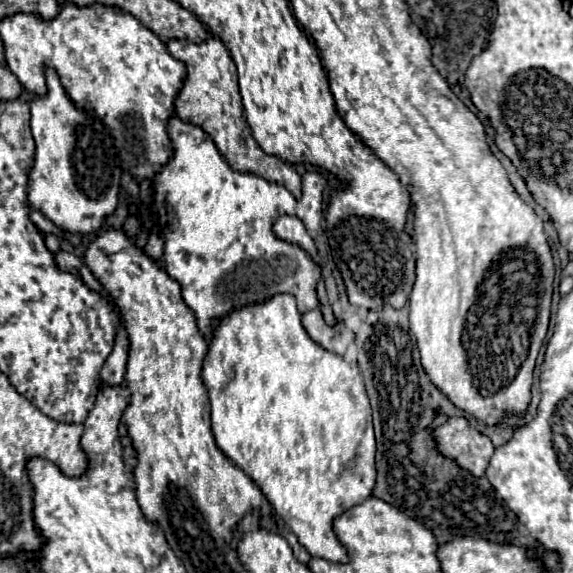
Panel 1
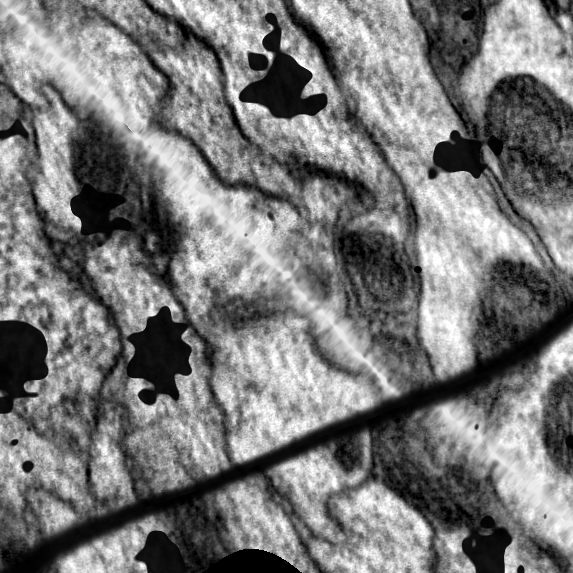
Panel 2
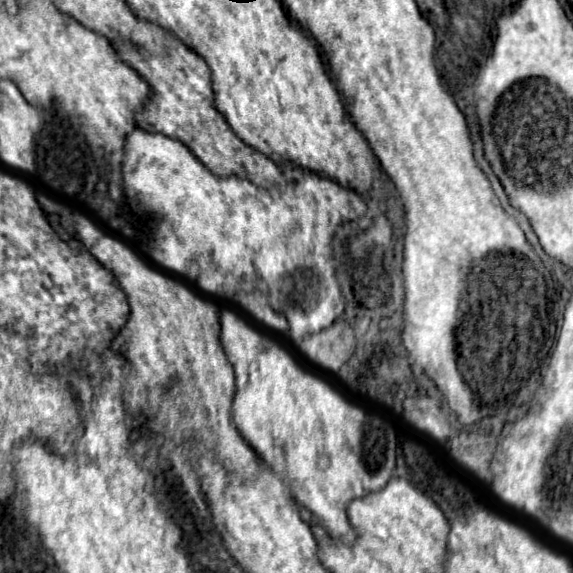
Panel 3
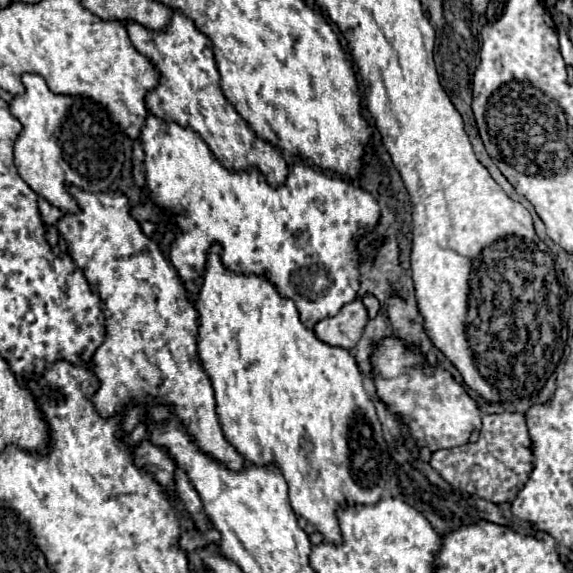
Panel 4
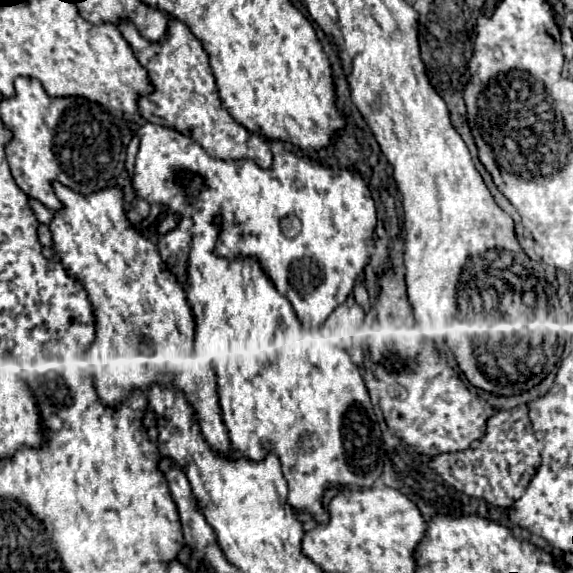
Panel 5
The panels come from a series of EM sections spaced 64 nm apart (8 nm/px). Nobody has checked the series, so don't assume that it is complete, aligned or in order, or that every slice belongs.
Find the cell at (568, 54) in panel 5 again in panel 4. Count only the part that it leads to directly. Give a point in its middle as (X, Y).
(567, 47)

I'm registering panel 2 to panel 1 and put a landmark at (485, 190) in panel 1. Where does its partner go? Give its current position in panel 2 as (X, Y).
(473, 207)

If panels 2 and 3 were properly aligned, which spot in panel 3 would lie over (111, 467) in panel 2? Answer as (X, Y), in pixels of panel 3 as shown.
(109, 425)

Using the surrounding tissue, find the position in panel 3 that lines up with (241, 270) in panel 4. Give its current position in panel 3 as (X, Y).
(233, 273)

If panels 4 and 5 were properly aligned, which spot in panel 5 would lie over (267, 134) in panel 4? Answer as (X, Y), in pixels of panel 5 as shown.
(257, 132)

